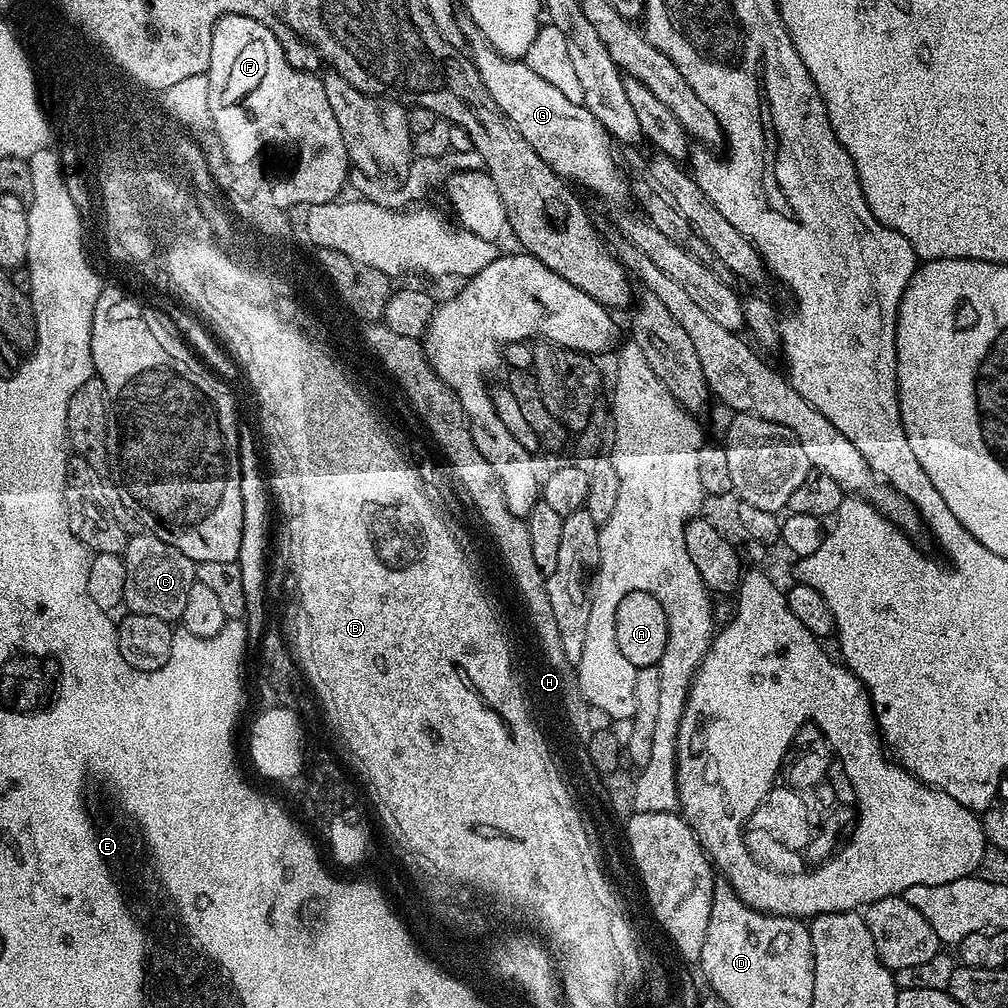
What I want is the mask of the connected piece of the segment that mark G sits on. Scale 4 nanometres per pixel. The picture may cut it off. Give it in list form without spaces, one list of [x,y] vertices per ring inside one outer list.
[[[461,15],[459,22],[472,64],[482,78],[482,86],[486,86],[490,98],[498,102],[502,114],[506,114],[518,134],[522,134],[522,138],[534,146],[538,158],[546,161],[565,181],[577,180],[582,187],[597,192],[612,204],[629,199],[629,177],[624,177],[623,170],[616,165],[616,156],[612,153],[614,141],[602,122],[598,122],[598,118],[594,118],[583,103],[572,102],[541,75],[534,74],[523,59],[511,60],[509,56],[495,52],[469,16]]]

